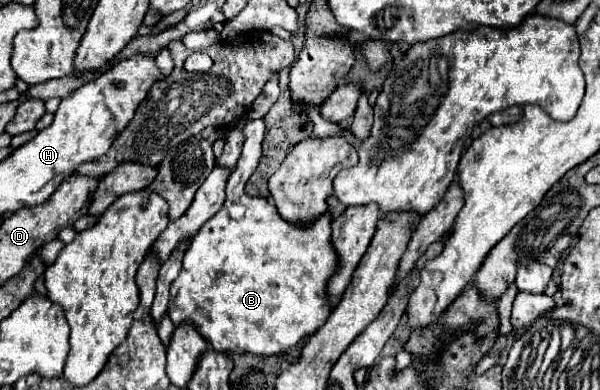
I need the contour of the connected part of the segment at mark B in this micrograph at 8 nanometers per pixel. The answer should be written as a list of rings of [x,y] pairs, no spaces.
[[[263,117],[249,119],[245,123],[245,145],[227,183],[227,201],[223,209],[193,237],[183,259],[183,269],[171,285],[171,301],[167,311],[173,323],[193,323],[215,351],[229,353],[239,347],[253,355],[277,355],[313,335],[327,321],[333,309],[327,297],[327,283],[337,273],[339,257],[331,245],[331,213],[327,211],[319,215],[311,225],[295,225],[285,221],[277,213],[275,205],[269,205],[261,197],[249,197],[243,193],[243,177],[251,177],[259,165],[265,129]]]

